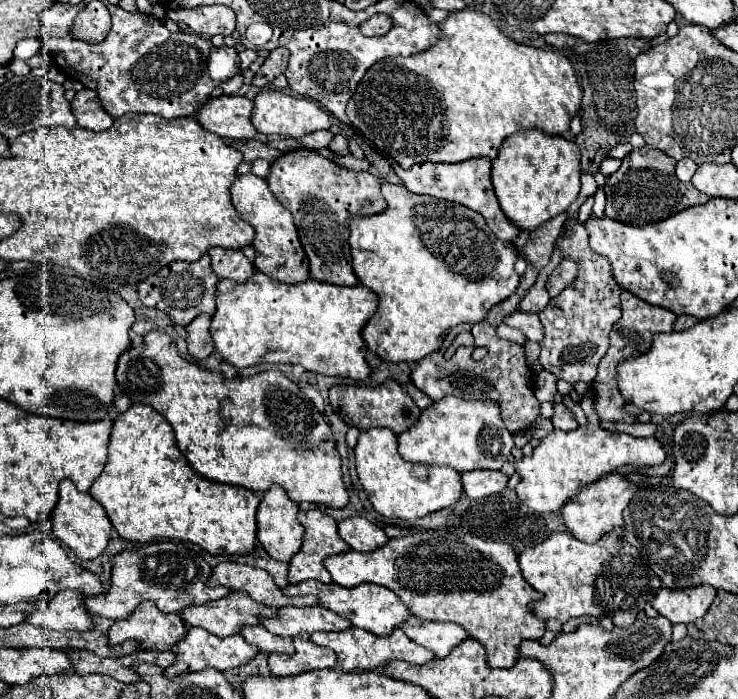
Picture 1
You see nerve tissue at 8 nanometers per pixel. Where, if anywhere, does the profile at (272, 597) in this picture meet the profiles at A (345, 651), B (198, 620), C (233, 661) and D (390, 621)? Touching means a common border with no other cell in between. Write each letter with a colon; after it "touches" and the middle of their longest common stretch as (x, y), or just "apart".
A: apart
B: touches (255, 600)
C: apart
D: touches (310, 594)

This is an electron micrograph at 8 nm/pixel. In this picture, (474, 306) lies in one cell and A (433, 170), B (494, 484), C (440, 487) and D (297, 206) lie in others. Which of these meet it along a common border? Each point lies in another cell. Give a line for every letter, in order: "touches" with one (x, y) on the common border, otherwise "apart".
A: touches (487, 225)
B: apart
C: apart
D: touches (349, 231)

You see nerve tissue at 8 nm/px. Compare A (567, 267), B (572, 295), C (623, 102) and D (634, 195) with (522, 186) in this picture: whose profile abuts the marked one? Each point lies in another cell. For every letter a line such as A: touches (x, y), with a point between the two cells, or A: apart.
A: apart
B: touches (578, 194)
C: touches (580, 156)
D: apart

